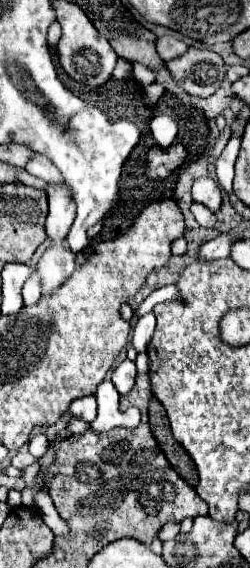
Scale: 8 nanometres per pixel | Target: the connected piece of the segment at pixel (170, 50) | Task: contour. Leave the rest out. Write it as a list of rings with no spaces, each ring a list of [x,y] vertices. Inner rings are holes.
[[[161,36],[157,40],[157,52],[161,54],[163,60],[173,60],[173,58],[179,58],[181,54],[185,54],[185,50],[189,50],[189,46],[179,40],[179,38],[173,38],[173,36]]]

